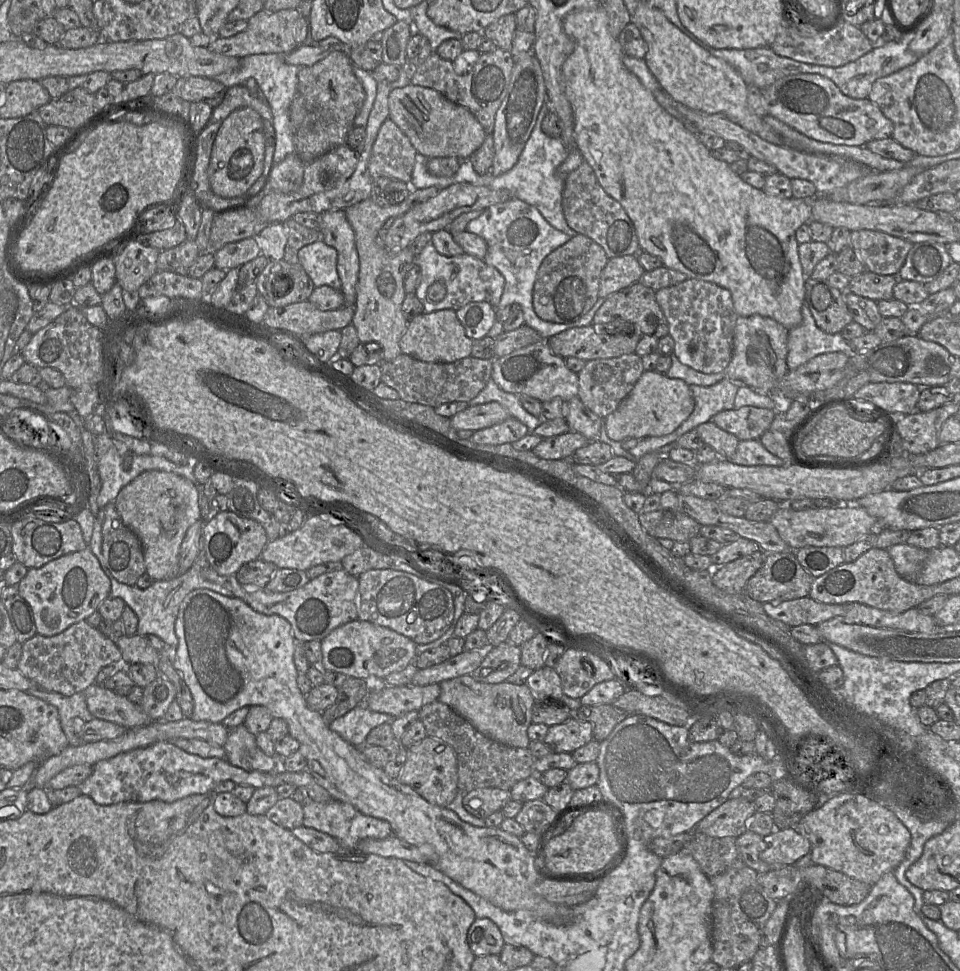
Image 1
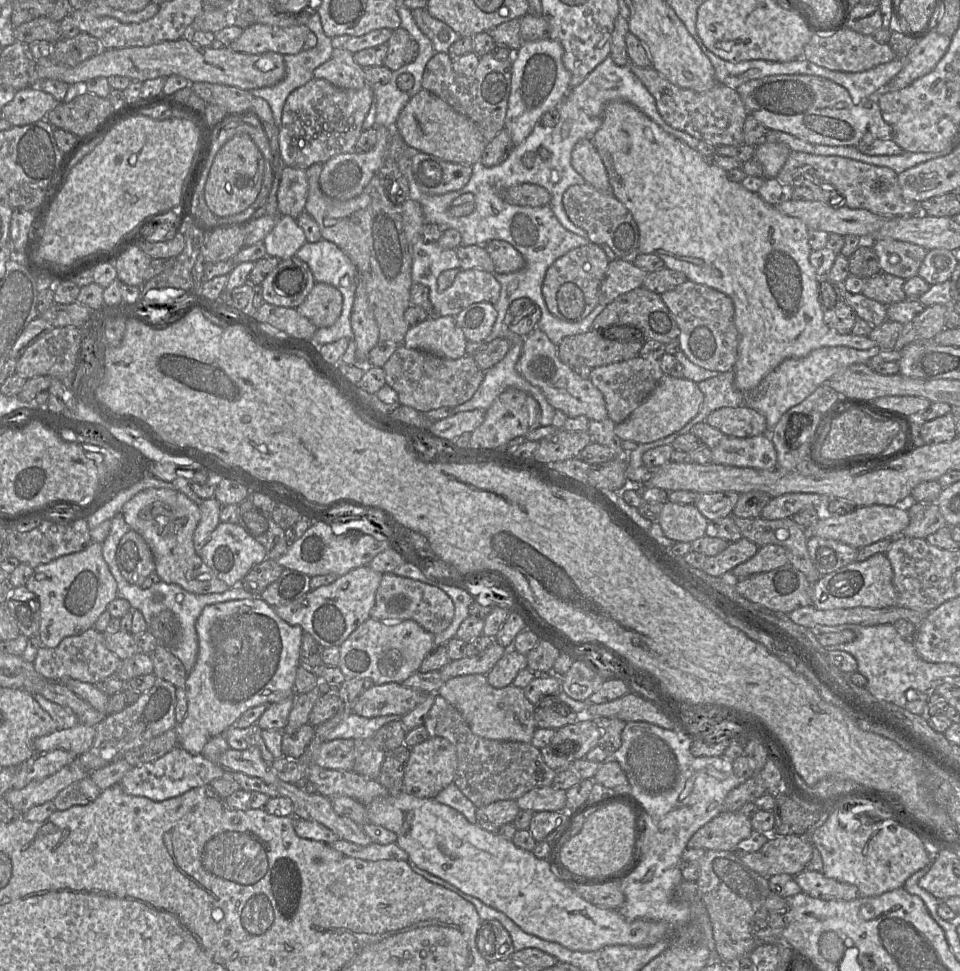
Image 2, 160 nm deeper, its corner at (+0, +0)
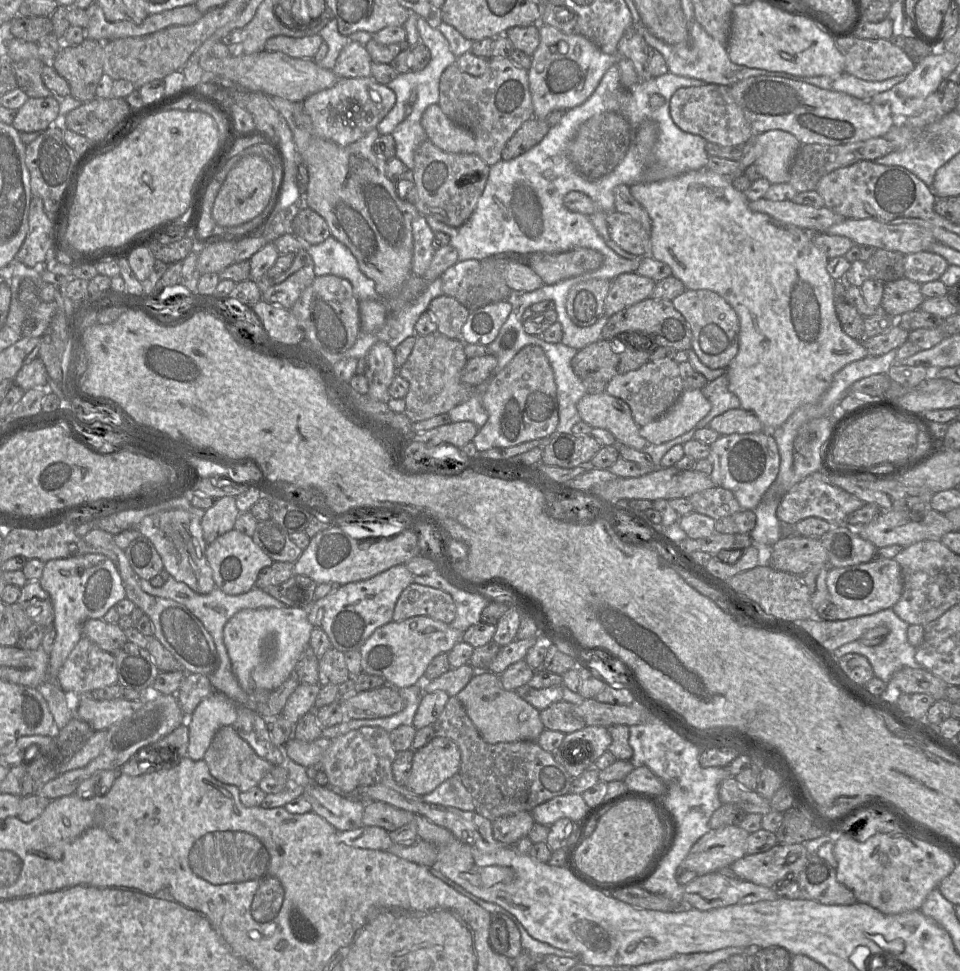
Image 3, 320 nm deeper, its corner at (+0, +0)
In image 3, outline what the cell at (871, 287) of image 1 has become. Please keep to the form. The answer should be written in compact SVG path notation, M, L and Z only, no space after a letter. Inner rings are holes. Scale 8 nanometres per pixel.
M905 277L884 283L880 309L898 318L902 314L920 308L925 300L920 288L921 284Z

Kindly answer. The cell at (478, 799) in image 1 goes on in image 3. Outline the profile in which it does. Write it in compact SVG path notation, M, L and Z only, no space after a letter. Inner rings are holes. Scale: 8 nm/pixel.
M522 811L492 821L493 835L503 845L511 845L528 836L535 821L530 812Z

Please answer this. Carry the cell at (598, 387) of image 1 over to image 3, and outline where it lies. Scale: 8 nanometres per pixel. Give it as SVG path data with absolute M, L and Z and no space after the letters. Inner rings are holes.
M661 359L650 360L637 370L613 377L606 383L605 392L627 403L635 423L642 427L660 418L670 410L684 390L679 364L673 359Z

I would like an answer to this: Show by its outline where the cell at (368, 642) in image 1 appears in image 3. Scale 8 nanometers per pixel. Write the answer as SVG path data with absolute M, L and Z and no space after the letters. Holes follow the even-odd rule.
M414 616L401 622L391 621L377 628L361 646L362 672L380 676L397 689L421 684L433 658L448 653L456 643L462 641L463 633L429 616Z

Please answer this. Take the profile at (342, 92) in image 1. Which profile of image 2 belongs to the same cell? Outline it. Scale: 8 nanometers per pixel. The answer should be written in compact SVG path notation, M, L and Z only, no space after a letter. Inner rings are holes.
M335 49L332 57L314 70L313 76L344 89L360 89L368 84L365 68L356 63L352 52L345 49Z

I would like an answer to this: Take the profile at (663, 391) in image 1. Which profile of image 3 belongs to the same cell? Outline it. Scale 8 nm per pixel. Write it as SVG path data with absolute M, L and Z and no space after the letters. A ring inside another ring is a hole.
M685 389L677 402L660 418L640 427L639 434L645 438L649 444L659 445L691 430L710 411L711 404L699 389Z

